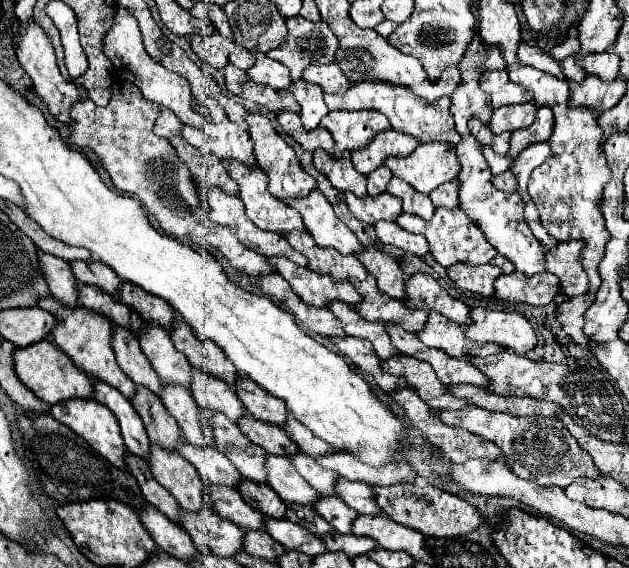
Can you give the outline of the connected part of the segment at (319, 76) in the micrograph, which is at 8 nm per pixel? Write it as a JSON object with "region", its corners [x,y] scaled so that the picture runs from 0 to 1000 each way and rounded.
{"region":[[[534,111],[528,114],[493,114],[483,125],[483,143],[502,146],[515,157],[515,164],[544,164],[550,153],[556,153],[556,143],[547,136],[541,118]]]}

